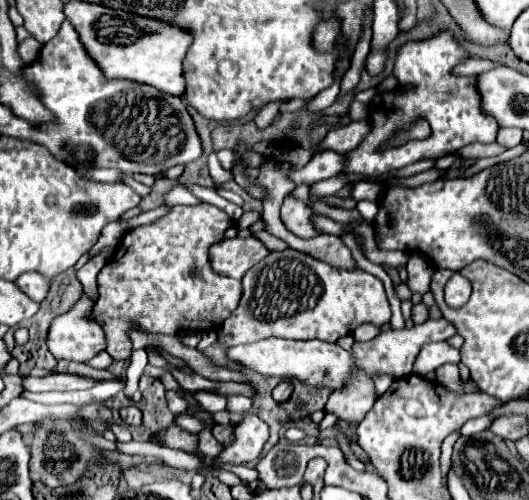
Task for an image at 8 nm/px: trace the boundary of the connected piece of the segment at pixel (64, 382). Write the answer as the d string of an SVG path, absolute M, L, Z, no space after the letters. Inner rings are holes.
M64 372L64 374L50 374L50 376L30 376L22 382L24 390L30 390L30 392L42 392L42 390L90 390L92 386L96 384L94 378L90 376L82 376L82 374L70 374L70 372Z

